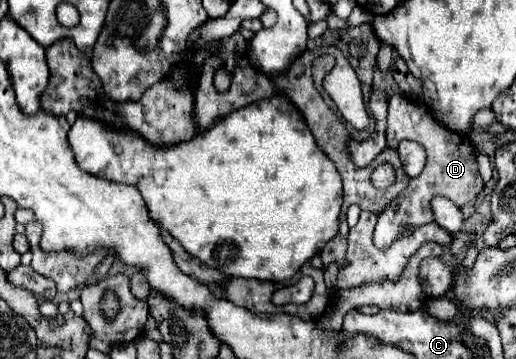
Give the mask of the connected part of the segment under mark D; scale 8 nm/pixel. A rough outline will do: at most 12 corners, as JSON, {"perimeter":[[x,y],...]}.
{"perimeter":[[392,95],[386,145],[416,141],[424,171],[382,211],[374,245],[432,223],[432,199],[462,207],[484,187],[476,149],[426,105]]}

